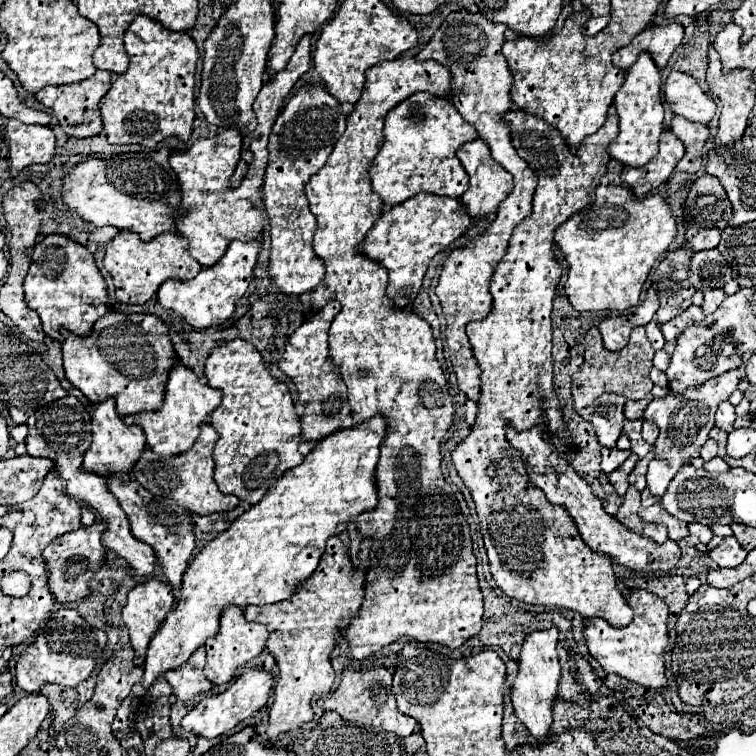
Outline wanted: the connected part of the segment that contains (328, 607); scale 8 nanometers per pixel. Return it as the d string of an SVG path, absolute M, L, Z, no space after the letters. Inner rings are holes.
M339 536L327 540L327 548L321 556L321 562L313 576L297 588L293 598L269 604L269 606L247 606L243 610L245 618L251 622L261 622L269 630L267 648L277 662L277 684L275 700L269 706L269 726L267 736L275 740L279 734L301 728L313 720L313 698L329 696L333 690L335 672L331 668L331 652L335 648L341 632L347 630L347 624L357 616L363 602L365 572L369 566L369 548L373 540L363 538L357 564L351 560L349 550L345 548Z

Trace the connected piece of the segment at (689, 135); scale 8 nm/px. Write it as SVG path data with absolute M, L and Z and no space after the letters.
M675 116L671 122L671 132L681 138L681 142L685 144L685 156L677 162L679 172L689 172L695 174L699 172L701 164L703 164L703 146L709 138L709 128L697 122L691 122L683 116Z

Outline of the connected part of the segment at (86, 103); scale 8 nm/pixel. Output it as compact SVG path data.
M97 70L95 76L79 82L79 84L69 84L69 86L45 86L43 90L39 90L35 94L35 98L47 106L49 110L53 110L53 114L57 116L61 128L65 130L67 136L75 136L75 138L89 138L89 136L97 136L103 128L101 122L101 114L99 114L99 100L107 94L111 86L111 74L105 70Z

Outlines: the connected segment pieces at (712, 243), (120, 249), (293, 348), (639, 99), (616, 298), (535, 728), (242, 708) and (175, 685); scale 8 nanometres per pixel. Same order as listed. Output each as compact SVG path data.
M705 228L705 230L697 232L697 234L689 240L689 244L691 244L693 252L717 248L717 244L719 244L719 230L717 230L717 228Z
M121 230L113 240L107 242L103 264L105 270L113 276L117 300L123 304L143 304L157 294L165 280L189 280L201 270L201 264L189 254L189 242L183 236L177 236L177 232L163 232L145 242L135 232Z
M329 300L311 320L303 322L291 336L285 346L283 358L279 360L279 368L295 382L299 402L303 404L301 416L301 438L305 442L317 442L335 430L341 428L341 422L349 416L351 408L347 402L347 386L341 382L337 368L329 362L327 350L327 332L333 316L341 310L339 302Z
M641 52L637 62L627 70L625 84L619 88L613 100L619 116L619 136L611 142L609 154L625 162L625 166L643 166L657 154L659 134L663 132L663 104L661 104L661 70L649 56Z
M599 184L595 202L555 230L555 244L569 262L565 294L571 306L585 310L627 310L637 306L653 264L667 252L677 234L671 206L659 194L635 198L627 186Z
M557 628L531 632L523 642L523 650L519 656L519 674L511 688L511 702L517 718L527 726L533 738L543 740L549 734L553 722L553 702L557 698L557 686L561 678L561 666L557 658Z
M245 668L243 674L239 678L233 680L233 684L217 694L217 696L207 696L203 698L183 720L181 720L181 730L185 732L193 732L199 738L207 738L213 740L221 734L227 734L231 728L235 728L239 722L243 722L245 718L249 718L253 712L261 710L267 704L269 698L269 690L273 686L273 676L271 672L263 670L263 668Z
M199 648L191 654L189 662L183 668L165 674L165 680L171 684L173 694L179 700L187 702L193 700L197 694L205 694L211 690L213 684L207 680L203 666L205 666L205 650Z

